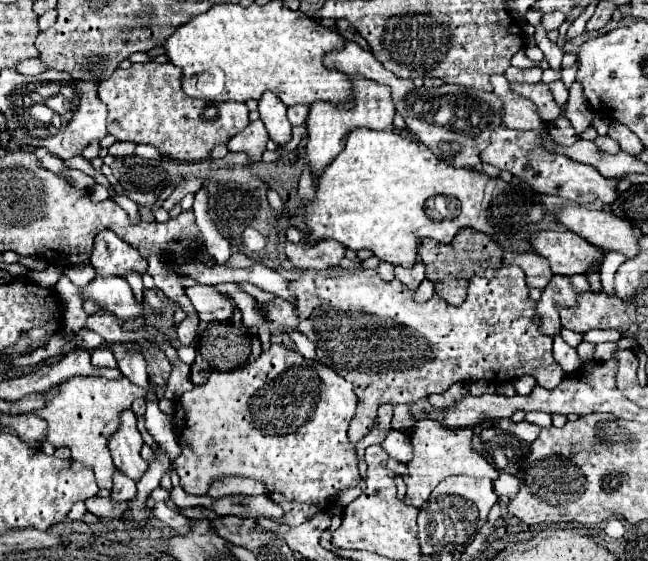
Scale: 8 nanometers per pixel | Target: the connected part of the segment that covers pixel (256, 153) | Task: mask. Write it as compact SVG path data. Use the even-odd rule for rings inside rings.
M252 121L244 131L236 133L230 141L228 141L228 151L246 151L250 155L252 161L258 161L262 157L262 153L266 151L266 143L268 143L268 133L264 123Z

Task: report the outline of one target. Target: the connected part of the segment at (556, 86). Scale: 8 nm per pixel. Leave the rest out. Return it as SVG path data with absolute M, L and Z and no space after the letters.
M554 81L554 83L550 83L548 87L550 87L550 91L552 91L554 101L556 101L558 105L566 105L566 101L568 101L568 91L566 91L564 83L562 83L562 81Z

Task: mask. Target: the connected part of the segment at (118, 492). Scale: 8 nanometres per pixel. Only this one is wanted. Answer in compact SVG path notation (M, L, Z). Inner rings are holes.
M120 469L114 471L114 487L112 487L112 499L118 501L130 501L136 497L136 483L126 477L126 473L122 473Z

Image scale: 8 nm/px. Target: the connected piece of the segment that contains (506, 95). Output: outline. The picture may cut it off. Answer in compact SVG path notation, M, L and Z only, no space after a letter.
M492 75L490 83L494 87L494 95L502 99L502 123L510 129L532 129L532 131L542 131L546 129L544 121L538 117L534 103L528 99L510 93L508 81L504 75Z

